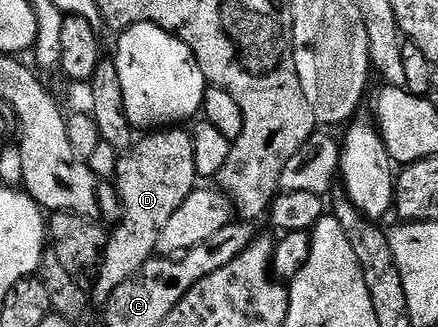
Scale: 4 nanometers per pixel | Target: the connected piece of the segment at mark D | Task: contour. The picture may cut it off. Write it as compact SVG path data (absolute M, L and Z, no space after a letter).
M168 126L140 135L120 155L113 187L119 191L117 199L121 205L121 215L110 229L107 247L103 249L103 259L99 261L94 277L95 296L99 302L106 302L113 290L125 282L125 278L129 278L144 262L156 255L157 238L165 222L177 214L177 206L181 206L181 202L185 202L185 198L195 191L197 177L190 131L183 126Z

